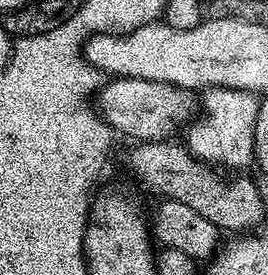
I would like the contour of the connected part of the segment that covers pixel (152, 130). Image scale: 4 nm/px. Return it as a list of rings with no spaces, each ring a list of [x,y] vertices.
[[[116,77],[107,83],[96,95],[96,109],[116,133],[121,132],[133,138],[132,141],[138,143],[168,141],[174,137],[172,135],[176,132],[177,126],[192,119],[195,100],[188,89],[151,79],[127,77]]]

